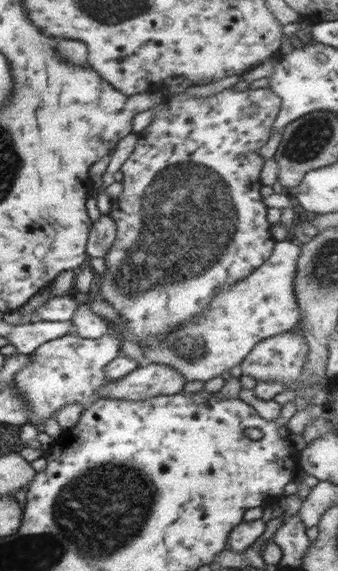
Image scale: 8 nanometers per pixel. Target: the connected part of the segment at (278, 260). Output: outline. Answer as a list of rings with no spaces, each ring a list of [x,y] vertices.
[[[286,239],[275,241],[272,254],[257,269],[254,269],[245,279],[217,291],[215,298],[209,304],[209,308],[201,316],[197,316],[197,318],[191,319],[191,322],[187,322],[187,324],[179,326],[177,330],[169,332],[159,342],[145,342],[145,340],[139,340],[139,338],[133,336],[127,328],[127,319],[121,318],[119,312],[115,312],[113,306],[104,300],[89,302],[89,311],[93,315],[108,319],[109,322],[117,325],[121,331],[121,338],[138,343],[149,363],[167,365],[167,367],[179,371],[179,375],[183,375],[186,381],[209,381],[240,365],[243,359],[247,358],[247,354],[263,339],[296,329],[300,312],[297,298],[295,298],[294,277],[300,251],[299,245]]]

